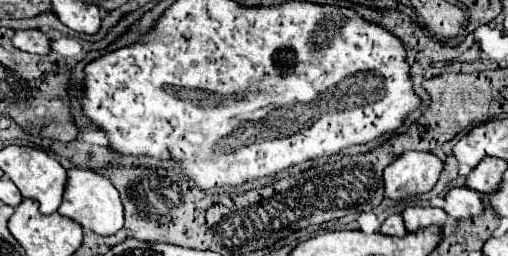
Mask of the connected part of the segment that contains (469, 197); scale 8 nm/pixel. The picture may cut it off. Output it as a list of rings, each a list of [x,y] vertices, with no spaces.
[[[454,187],[446,193],[444,199],[446,199],[444,211],[452,219],[476,217],[476,215],[482,215],[482,211],[484,211],[484,203],[480,199],[480,193],[470,187]]]

